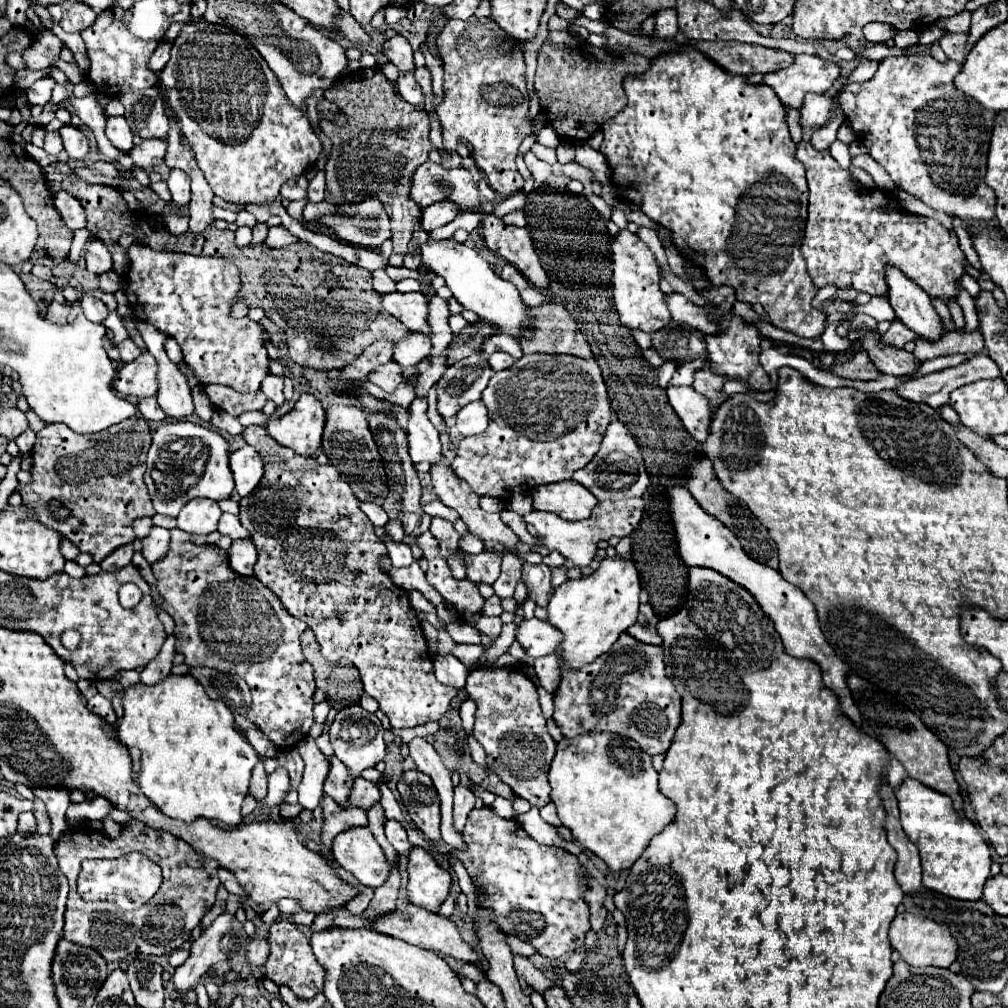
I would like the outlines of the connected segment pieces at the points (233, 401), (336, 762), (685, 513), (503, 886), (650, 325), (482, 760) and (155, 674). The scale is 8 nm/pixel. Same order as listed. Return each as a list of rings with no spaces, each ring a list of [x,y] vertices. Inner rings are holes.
[[[206,385],[204,391],[216,409],[222,409],[234,417],[246,411],[256,411],[256,409],[260,411],[268,401],[268,397],[262,391],[260,393],[238,393],[224,385]]]
[[[330,759],[330,773],[324,781],[324,793],[330,795],[340,807],[348,807],[350,789],[354,785],[354,777],[350,777],[346,765],[342,765],[340,759]]]
[[[668,487],[666,503],[670,507],[672,523],[676,527],[676,541],[678,541],[678,551],[680,551],[682,561],[690,567],[710,567],[710,569],[718,571],[720,575],[728,577],[730,581],[742,585],[754,597],[754,601],[760,605],[760,609],[770,617],[770,621],[774,621],[774,627],[776,627],[778,635],[782,637],[786,653],[796,659],[814,661],[822,671],[822,683],[830,691],[834,691],[834,695],[838,697],[842,715],[848,717],[856,727],[860,727],[862,719],[854,705],[850,689],[846,685],[848,667],[838,659],[834,649],[830,649],[826,637],[822,635],[814,605],[806,599],[806,595],[798,587],[790,585],[772,567],[750,559],[744,553],[740,541],[734,537],[734,533],[728,527],[724,527],[720,521],[714,521],[714,517],[710,517],[706,511],[702,511],[702,507],[698,505],[698,501],[694,501],[694,497],[690,495],[688,489]]]
[[[486,807],[470,813],[462,835],[468,849],[452,853],[464,863],[470,877],[482,885],[482,903],[492,909],[504,933],[516,935],[540,955],[552,959],[584,949],[590,911],[580,899],[586,887],[578,879],[578,871],[584,869],[578,857],[558,847],[536,843],[516,821],[502,819]]]
[[[620,231],[618,239],[612,241],[612,253],[614,253],[614,277],[612,277],[612,289],[614,289],[614,305],[618,311],[618,317],[624,327],[628,329],[640,329],[644,333],[656,333],[672,321],[670,311],[666,309],[666,297],[660,291],[660,273],[654,253],[644,245],[638,235],[630,231]]]
[[[468,737],[468,745],[470,745],[472,759],[474,759],[474,761],[478,761],[478,765],[486,767],[486,753],[484,753],[484,749],[478,745],[478,741],[474,741],[474,737]]]
[[[166,637],[166,643],[162,647],[162,651],[158,653],[156,659],[152,659],[144,671],[140,673],[140,683],[142,685],[156,685],[158,681],[166,679],[170,675],[170,669],[172,669],[172,657],[174,657],[174,643],[176,643],[176,637]]]

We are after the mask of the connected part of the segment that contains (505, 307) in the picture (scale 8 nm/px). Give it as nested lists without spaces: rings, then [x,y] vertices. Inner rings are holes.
[[[454,237],[440,239],[440,241],[428,239],[420,247],[420,255],[422,255],[422,265],[428,271],[444,277],[446,287],[452,291],[452,297],[464,309],[470,309],[478,317],[496,323],[500,333],[508,333],[516,339],[522,339],[526,333],[530,333],[528,329],[522,327],[522,323],[528,321],[528,315],[526,315],[528,307],[522,303],[518,289],[510,281],[500,279],[472,247],[468,247],[466,243],[458,243]]]

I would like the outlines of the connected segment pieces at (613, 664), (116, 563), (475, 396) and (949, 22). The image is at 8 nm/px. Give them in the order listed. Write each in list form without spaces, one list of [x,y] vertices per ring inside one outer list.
[[[622,633],[616,645],[608,653],[600,655],[592,665],[586,665],[580,671],[562,669],[562,681],[554,697],[554,721],[560,727],[562,735],[568,739],[588,731],[612,731],[622,737],[634,739],[640,749],[652,757],[658,753],[664,755],[668,751],[672,737],[680,725],[680,705],[680,693],[664,673],[664,649],[658,645],[640,643],[628,633]]]
[[[124,545],[124,547],[112,551],[112,553],[100,563],[100,567],[102,567],[102,571],[122,569],[122,567],[126,567],[126,565],[130,563],[132,555],[134,555],[134,547],[132,547],[132,545]]]
[[[448,367],[436,383],[438,413],[448,419],[454,417],[464,405],[478,401],[490,377],[490,367]]]
[[[962,11],[962,13],[958,13],[958,15],[954,15],[954,17],[948,17],[948,19],[938,19],[936,23],[934,23],[936,27],[940,27],[940,29],[944,29],[944,31],[968,31],[970,29],[970,13],[968,11]]]

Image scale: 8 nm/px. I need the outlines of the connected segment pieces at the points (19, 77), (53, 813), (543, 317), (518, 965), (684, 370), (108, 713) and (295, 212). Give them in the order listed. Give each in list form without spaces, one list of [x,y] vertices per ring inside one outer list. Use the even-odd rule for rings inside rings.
[[[49,68],[41,71],[24,69],[24,71],[16,71],[16,77],[14,77],[14,81],[16,81],[16,87],[18,87],[18,89],[24,89],[24,91],[26,91],[26,89],[30,89],[30,85],[32,85],[32,83],[49,76]]]
[[[34,789],[34,795],[46,803],[46,809],[52,819],[50,835],[54,841],[68,829],[66,827],[66,809],[70,805],[70,789]]]
[[[546,303],[530,309],[530,313],[534,313],[534,329],[538,329],[538,333],[532,333],[522,341],[520,347],[526,355],[568,353],[586,359],[594,357],[578,323],[568,315],[564,305]]]
[[[518,953],[514,955],[514,969],[516,969],[518,977],[522,977],[522,979],[524,979],[532,989],[536,989],[538,993],[544,993],[546,989],[552,987],[552,981],[546,979],[544,973],[538,971],[538,969],[532,965],[532,961],[530,961],[528,957],[524,957],[524,955],[518,955]]]
[[[694,357],[682,365],[678,365],[674,377],[672,377],[672,385],[692,385],[694,381],[694,373],[698,369],[704,369],[704,365],[708,363],[708,357]]]
[[[94,695],[90,701],[88,701],[88,705],[86,705],[90,711],[94,711],[96,715],[100,715],[102,719],[106,719],[108,723],[116,723],[116,713],[114,713],[114,709],[112,709],[112,703],[110,703],[110,699],[106,699],[104,695]]]
[[[308,199],[292,201],[292,203],[290,203],[290,207],[286,209],[286,211],[288,211],[288,215],[290,215],[290,217],[294,217],[296,221],[300,221],[304,227],[307,227],[308,225],[308,221],[302,217],[302,211],[304,211],[304,205],[306,205],[306,203],[308,203]]]

